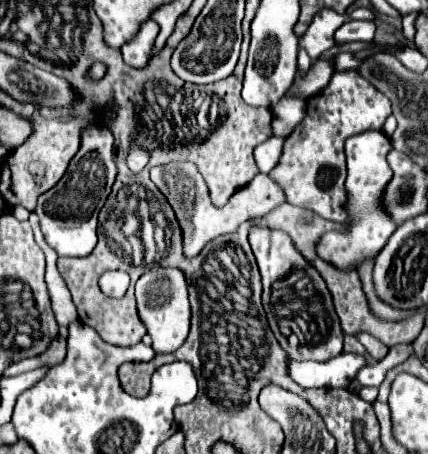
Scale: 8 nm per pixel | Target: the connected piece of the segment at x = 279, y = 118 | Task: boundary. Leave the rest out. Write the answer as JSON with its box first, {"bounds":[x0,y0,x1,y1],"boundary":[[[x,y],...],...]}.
{"bounds":[272,95,306,139],"boundary":[[[286,95],[280,103],[272,107],[272,137],[286,139],[288,133],[304,119],[306,113],[306,101]]]}

